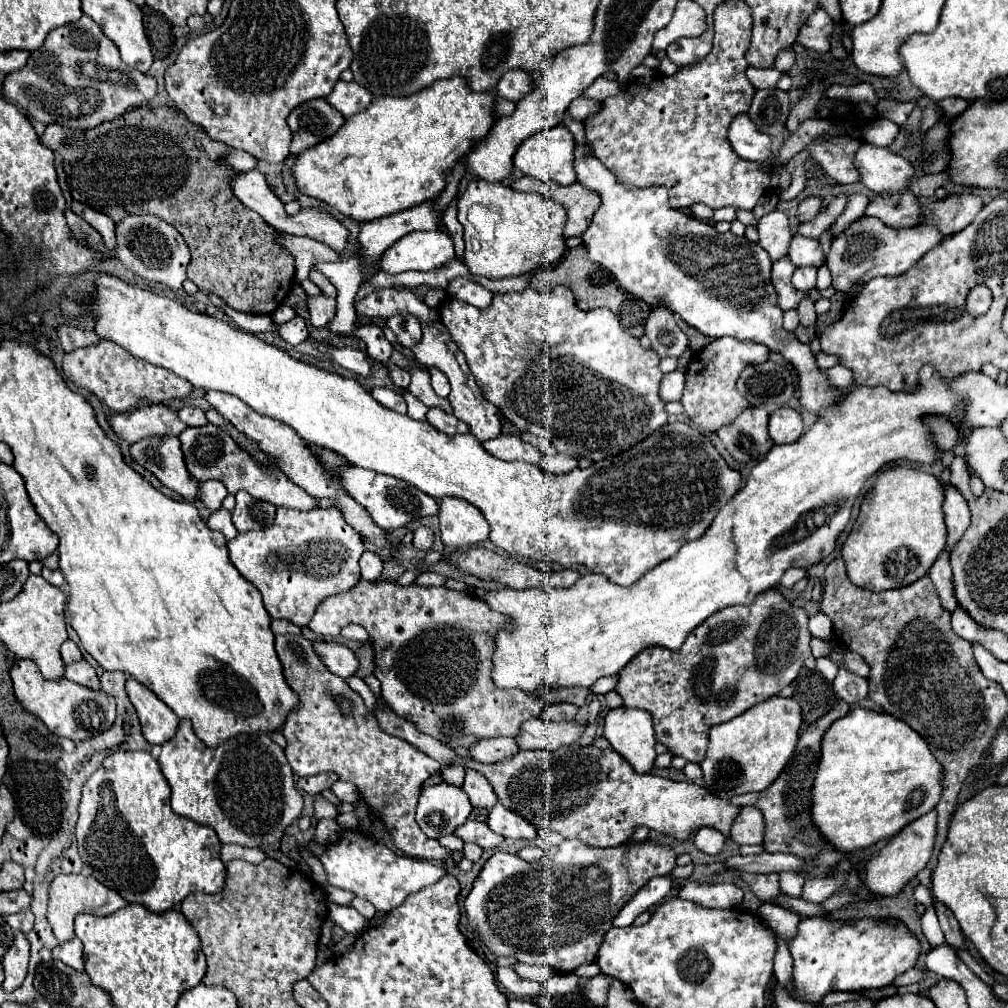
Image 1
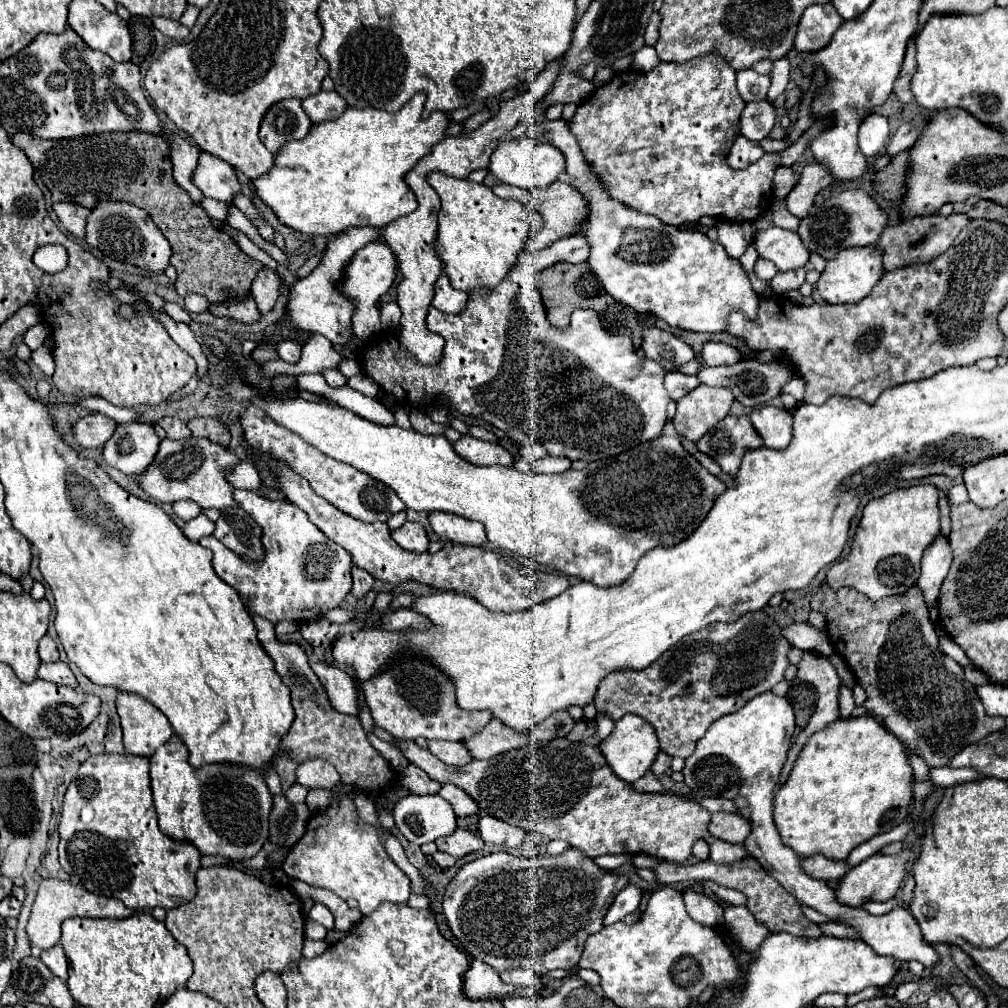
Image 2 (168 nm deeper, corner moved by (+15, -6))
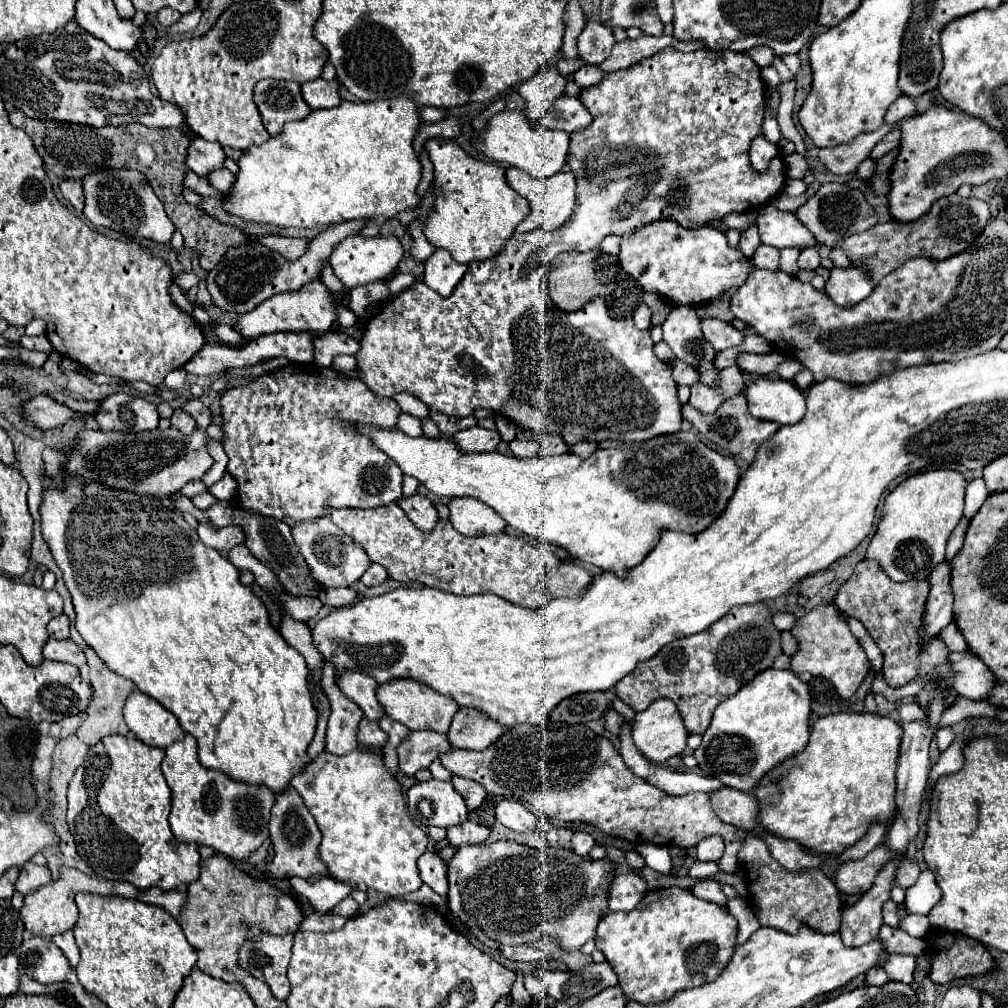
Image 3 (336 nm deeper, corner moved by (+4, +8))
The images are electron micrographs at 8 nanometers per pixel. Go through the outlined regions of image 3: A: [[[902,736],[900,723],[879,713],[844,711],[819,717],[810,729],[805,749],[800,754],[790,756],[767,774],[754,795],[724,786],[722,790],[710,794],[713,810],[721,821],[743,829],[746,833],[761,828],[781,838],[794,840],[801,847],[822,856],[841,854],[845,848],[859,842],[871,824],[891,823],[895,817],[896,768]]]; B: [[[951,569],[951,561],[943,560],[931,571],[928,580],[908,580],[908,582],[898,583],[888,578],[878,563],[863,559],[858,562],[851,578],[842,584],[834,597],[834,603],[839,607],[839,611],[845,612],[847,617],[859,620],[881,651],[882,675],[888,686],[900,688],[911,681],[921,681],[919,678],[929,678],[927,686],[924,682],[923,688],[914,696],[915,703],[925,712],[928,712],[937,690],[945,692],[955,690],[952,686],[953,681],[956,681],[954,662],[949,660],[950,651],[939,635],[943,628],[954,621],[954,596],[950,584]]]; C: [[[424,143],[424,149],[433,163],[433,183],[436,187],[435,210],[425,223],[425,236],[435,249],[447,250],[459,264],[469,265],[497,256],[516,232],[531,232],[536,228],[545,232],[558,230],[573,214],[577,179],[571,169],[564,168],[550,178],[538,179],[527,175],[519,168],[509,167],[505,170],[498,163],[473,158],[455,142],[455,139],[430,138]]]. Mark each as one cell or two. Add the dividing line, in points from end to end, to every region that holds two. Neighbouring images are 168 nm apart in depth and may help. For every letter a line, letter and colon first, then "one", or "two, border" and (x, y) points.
A: two, border (754, 795), (758, 803), (757, 821), (760, 827)
B: two, border (928, 580), (929, 591), (924, 605), (921, 639), (925, 642), (938, 635)
C: two, border (506, 170), (507, 183), (528, 201), (529, 206), (526, 217), (515, 228), (516, 231)

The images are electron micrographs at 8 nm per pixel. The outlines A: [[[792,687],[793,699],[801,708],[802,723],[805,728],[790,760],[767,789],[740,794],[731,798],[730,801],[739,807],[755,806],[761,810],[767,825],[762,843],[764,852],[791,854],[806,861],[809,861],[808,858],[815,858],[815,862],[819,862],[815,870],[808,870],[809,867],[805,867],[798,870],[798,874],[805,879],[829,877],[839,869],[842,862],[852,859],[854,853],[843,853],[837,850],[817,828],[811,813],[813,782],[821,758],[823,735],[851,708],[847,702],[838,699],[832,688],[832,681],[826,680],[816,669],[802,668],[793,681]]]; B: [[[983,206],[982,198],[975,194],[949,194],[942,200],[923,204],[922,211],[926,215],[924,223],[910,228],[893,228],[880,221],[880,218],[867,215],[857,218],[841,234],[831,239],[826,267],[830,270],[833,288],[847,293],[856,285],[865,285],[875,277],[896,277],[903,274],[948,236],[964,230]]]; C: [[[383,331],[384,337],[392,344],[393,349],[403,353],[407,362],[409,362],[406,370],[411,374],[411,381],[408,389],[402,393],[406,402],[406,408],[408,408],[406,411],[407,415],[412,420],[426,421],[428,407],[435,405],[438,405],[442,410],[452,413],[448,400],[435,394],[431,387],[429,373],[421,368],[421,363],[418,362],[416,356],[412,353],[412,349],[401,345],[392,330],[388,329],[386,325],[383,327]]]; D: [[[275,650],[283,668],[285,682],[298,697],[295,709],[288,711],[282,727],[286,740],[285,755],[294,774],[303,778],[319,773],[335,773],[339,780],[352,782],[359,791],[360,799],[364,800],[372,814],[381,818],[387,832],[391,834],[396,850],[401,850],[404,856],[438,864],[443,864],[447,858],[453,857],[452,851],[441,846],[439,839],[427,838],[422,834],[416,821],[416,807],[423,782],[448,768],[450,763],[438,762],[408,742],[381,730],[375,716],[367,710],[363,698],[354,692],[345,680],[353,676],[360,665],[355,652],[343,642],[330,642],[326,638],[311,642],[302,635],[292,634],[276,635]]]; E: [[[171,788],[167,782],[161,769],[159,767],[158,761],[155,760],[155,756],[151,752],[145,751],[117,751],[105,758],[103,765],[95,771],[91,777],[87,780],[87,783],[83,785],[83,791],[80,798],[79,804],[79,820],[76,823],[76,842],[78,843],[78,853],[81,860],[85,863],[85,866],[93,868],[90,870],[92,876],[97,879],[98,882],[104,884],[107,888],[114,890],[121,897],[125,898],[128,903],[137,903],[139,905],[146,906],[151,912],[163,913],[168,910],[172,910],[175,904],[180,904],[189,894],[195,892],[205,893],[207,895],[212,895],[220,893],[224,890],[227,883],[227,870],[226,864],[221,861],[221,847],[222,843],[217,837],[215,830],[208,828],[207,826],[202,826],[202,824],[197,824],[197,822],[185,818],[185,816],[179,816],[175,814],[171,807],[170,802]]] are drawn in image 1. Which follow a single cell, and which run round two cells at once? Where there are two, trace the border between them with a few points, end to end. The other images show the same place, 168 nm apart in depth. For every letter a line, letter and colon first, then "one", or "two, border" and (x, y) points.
A: two, border (838, 699), (836, 705), (827, 713), (805, 726)
B: two, border (924, 223), (933, 223), (944, 234), (948, 235)
C: two, border (407, 389), (418, 399), (428, 406)
D: two, border (312, 642), (313, 650), (320, 661), (333, 673), (344, 679)
E: one

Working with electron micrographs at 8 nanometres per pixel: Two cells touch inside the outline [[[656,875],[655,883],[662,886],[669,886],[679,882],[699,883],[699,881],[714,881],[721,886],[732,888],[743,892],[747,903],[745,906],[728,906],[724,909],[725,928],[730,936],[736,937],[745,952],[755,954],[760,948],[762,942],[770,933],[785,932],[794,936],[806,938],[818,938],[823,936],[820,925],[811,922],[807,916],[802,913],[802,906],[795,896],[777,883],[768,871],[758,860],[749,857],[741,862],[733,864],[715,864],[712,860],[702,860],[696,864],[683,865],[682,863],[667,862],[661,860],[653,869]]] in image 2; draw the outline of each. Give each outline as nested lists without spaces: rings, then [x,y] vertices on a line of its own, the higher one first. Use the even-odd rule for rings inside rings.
[[[749,857],[741,862],[734,862],[733,864],[715,864],[712,860],[702,860],[696,864],[683,865],[682,863],[667,862],[661,860],[653,869],[656,875],[655,883],[662,886],[669,886],[679,882],[699,883],[699,881],[714,881],[721,886],[732,888],[743,892],[747,903],[748,910],[753,914],[754,919],[758,924],[765,926],[771,933],[785,932],[793,934],[794,936],[806,938],[818,938],[823,936],[820,925],[811,922],[807,916],[802,913],[802,906],[795,896],[777,883],[768,871],[764,869],[763,865],[758,860]]]
[[[728,906],[724,909],[725,928],[736,937],[745,952],[755,954],[771,932],[756,922],[747,906]]]

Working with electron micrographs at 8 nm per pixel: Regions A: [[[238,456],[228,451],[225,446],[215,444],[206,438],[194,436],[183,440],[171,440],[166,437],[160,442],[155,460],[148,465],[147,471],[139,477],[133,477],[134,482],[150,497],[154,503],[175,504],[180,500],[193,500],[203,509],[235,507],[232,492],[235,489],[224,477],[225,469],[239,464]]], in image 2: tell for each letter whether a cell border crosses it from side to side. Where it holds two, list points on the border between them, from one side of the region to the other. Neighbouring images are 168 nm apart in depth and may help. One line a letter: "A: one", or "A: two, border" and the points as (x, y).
A: one

